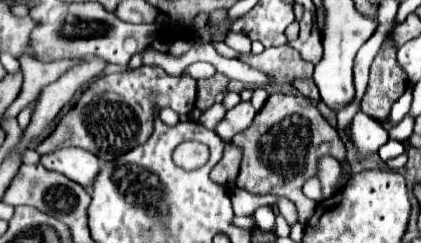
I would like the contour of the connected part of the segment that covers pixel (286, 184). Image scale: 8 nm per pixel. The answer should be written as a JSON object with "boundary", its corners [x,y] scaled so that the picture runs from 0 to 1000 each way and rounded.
{"boundary":[[[689,387],[637,395],[632,428],[599,502],[599,527],[589,527],[589,543],[561,551],[551,593],[575,617],[575,675],[561,757],[599,798],[679,807],[689,831],[698,831],[717,930],[732,914],[732,889],[741,889],[751,840],[717,798],[722,741],[751,724],[751,658],[770,634],[822,658],[822,609],[803,535],[793,535],[770,494],[770,477],[751,436],[736,428],[732,403]]]}

